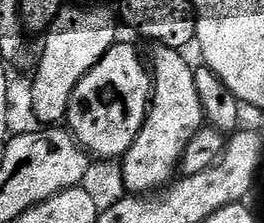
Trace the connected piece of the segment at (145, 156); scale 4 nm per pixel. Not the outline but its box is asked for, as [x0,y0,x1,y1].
[121,46,205,195]

